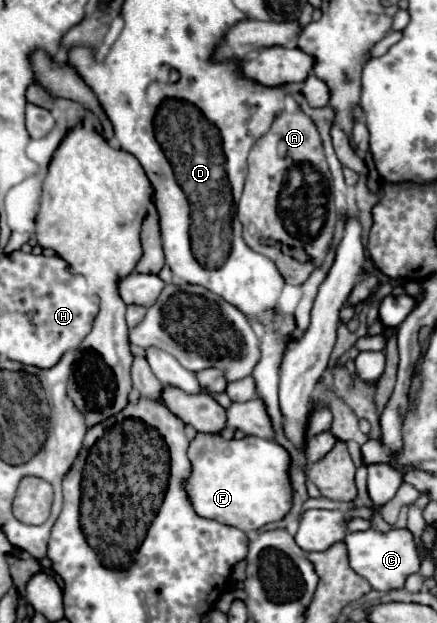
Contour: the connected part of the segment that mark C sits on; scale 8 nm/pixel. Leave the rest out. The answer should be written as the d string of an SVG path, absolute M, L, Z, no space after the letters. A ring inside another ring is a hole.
M368 528L364 532L350 532L344 540L348 544L350 566L378 592L392 592L404 588L406 578L420 570L416 540L408 528L390 528L388 532Z

